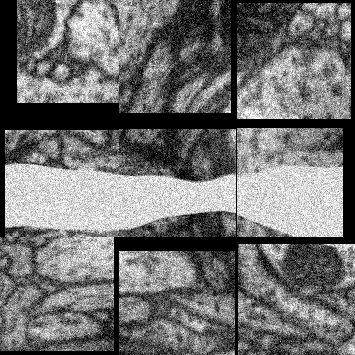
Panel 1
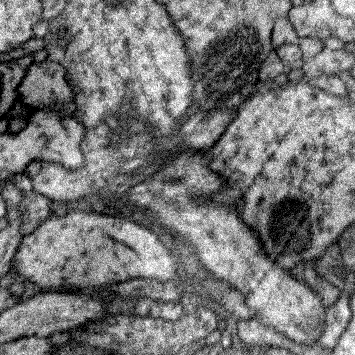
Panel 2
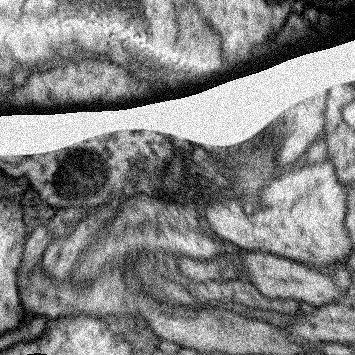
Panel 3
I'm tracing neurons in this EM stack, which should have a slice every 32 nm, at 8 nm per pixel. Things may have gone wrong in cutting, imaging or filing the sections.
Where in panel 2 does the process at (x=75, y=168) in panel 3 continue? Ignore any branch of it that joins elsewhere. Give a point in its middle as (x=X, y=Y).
(x=302, y=163)

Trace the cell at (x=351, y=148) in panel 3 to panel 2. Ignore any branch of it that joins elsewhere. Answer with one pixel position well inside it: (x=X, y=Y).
(x=35, y=209)

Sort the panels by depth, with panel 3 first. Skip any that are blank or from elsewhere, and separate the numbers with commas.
3, 1, 2

